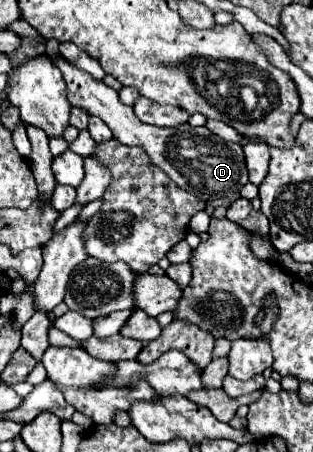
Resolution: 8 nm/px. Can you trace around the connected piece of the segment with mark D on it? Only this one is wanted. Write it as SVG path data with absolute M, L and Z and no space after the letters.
M59 57L53 63L63 73L67 93L81 99L81 101L71 101L71 105L89 111L89 115L101 117L113 131L115 139L121 141L123 145L141 147L149 155L149 163L161 169L179 189L185 189L195 197L201 197L201 201L211 201L211 199L223 199L223 197L229 197L231 193L237 193L249 181L241 145L229 145L227 141L221 141L217 135L209 133L207 127L191 127L189 123L177 125L177 129L161 129L161 127L145 125L135 115L133 107L121 103L115 89L107 87L103 81L95 81L89 73L71 67L63 57Z

